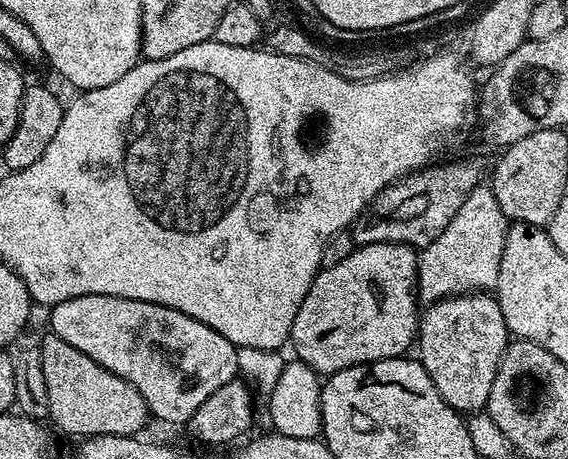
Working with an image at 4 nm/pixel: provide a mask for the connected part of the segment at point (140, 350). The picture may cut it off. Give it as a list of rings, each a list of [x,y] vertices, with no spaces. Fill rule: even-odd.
[[[88,294],[63,300],[52,306],[48,314],[48,329],[52,334],[59,336],[59,340],[67,340],[71,348],[79,348],[83,356],[91,356],[95,364],[103,364],[107,372],[115,372],[115,376],[123,376],[127,384],[139,388],[139,396],[143,396],[150,415],[161,422],[188,423],[199,404],[203,404],[203,400],[207,400],[211,392],[219,392],[223,384],[234,381],[239,374],[237,347],[231,340],[227,340],[227,336],[163,304],[131,300],[123,296]]]

